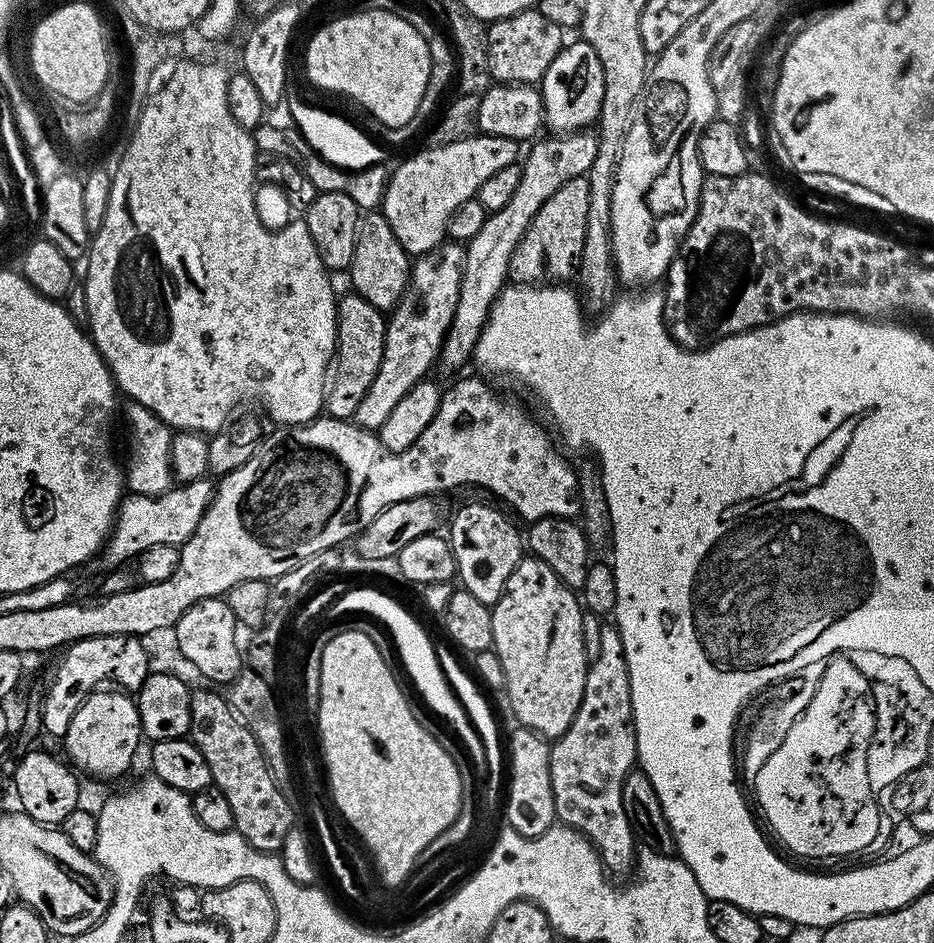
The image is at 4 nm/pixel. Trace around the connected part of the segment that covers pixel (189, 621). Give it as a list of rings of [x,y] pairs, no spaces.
[[[208,597],[195,603],[176,624],[177,646],[182,654],[200,669],[205,681],[216,686],[231,685],[244,666],[244,656],[236,640],[238,622],[227,599]]]

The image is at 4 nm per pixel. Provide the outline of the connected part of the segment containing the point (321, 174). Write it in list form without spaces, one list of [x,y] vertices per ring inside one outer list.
[[[265,122],[251,129],[252,140],[256,144],[257,153],[276,155],[278,158],[292,162],[298,170],[304,172],[306,178],[313,183],[317,192],[341,192],[350,194],[354,202],[362,210],[376,210],[384,203],[384,191],[388,185],[389,169],[383,163],[372,164],[368,168],[357,168],[355,170],[345,170],[336,164],[331,164],[329,160],[323,160],[314,149],[306,142],[306,138],[295,126],[279,128],[276,124]]]

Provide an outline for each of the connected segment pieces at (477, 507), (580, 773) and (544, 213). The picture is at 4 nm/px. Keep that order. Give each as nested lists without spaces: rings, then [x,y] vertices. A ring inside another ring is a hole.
[[[464,504],[452,516],[452,525],[446,531],[456,559],[456,576],[459,583],[478,602],[486,605],[497,604],[506,590],[514,566],[525,555],[522,532],[515,528],[502,513],[488,504]]]
[[[614,626],[601,627],[598,654],[591,657],[588,665],[586,690],[582,690],[582,706],[578,706],[578,714],[574,714],[570,730],[551,741],[548,753],[550,786],[554,790],[557,821],[581,832],[595,846],[596,852],[600,855],[600,863],[613,877],[627,877],[633,871],[636,862],[638,841],[623,810],[622,786],[628,772],[637,767],[638,761],[634,706],[630,694],[630,670],[626,666],[626,650],[622,646],[620,632]]]
[[[579,176],[562,190],[554,190],[542,210],[534,214],[534,222],[526,230],[518,250],[510,257],[508,279],[512,284],[560,286],[577,275],[582,258],[582,242],[586,242],[586,213],[590,211],[590,186],[587,176]]]

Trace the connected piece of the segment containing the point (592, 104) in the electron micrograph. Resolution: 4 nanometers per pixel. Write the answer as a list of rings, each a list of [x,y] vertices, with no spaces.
[[[577,42],[565,46],[558,58],[550,62],[550,70],[546,70],[538,87],[544,103],[544,122],[549,129],[552,127],[553,133],[579,132],[599,121],[604,75],[602,62],[598,62],[598,54],[594,54],[589,44]]]

